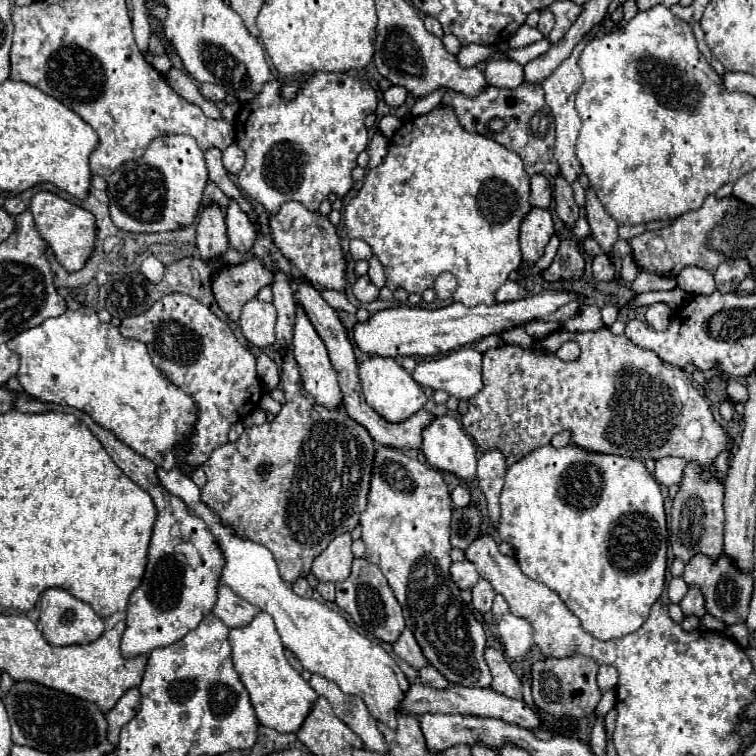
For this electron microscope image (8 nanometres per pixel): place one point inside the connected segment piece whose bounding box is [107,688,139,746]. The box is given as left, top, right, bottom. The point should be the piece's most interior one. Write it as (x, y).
(128, 704)

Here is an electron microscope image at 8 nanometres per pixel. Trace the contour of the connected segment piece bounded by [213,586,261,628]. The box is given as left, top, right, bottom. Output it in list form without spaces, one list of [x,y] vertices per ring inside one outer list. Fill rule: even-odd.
[[[219,586],[217,594],[219,598],[213,608],[213,614],[221,618],[229,628],[243,628],[243,624],[249,624],[261,612],[227,586]]]

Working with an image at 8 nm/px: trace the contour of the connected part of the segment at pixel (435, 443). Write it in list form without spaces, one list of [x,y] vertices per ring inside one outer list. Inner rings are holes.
[[[449,414],[435,416],[431,424],[423,428],[421,452],[427,458],[427,462],[437,470],[457,474],[465,480],[475,478],[475,444],[459,426],[459,422]]]

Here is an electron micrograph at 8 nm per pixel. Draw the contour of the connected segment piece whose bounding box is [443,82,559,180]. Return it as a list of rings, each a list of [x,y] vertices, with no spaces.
[[[523,82],[519,88],[513,90],[489,86],[479,96],[463,96],[459,92],[447,90],[443,96],[443,104],[453,104],[455,114],[467,132],[483,134],[503,144],[507,150],[517,152],[529,176],[543,174],[547,180],[551,180],[557,174],[559,166],[551,164],[555,148],[555,120],[549,106],[545,104],[541,84]]]

